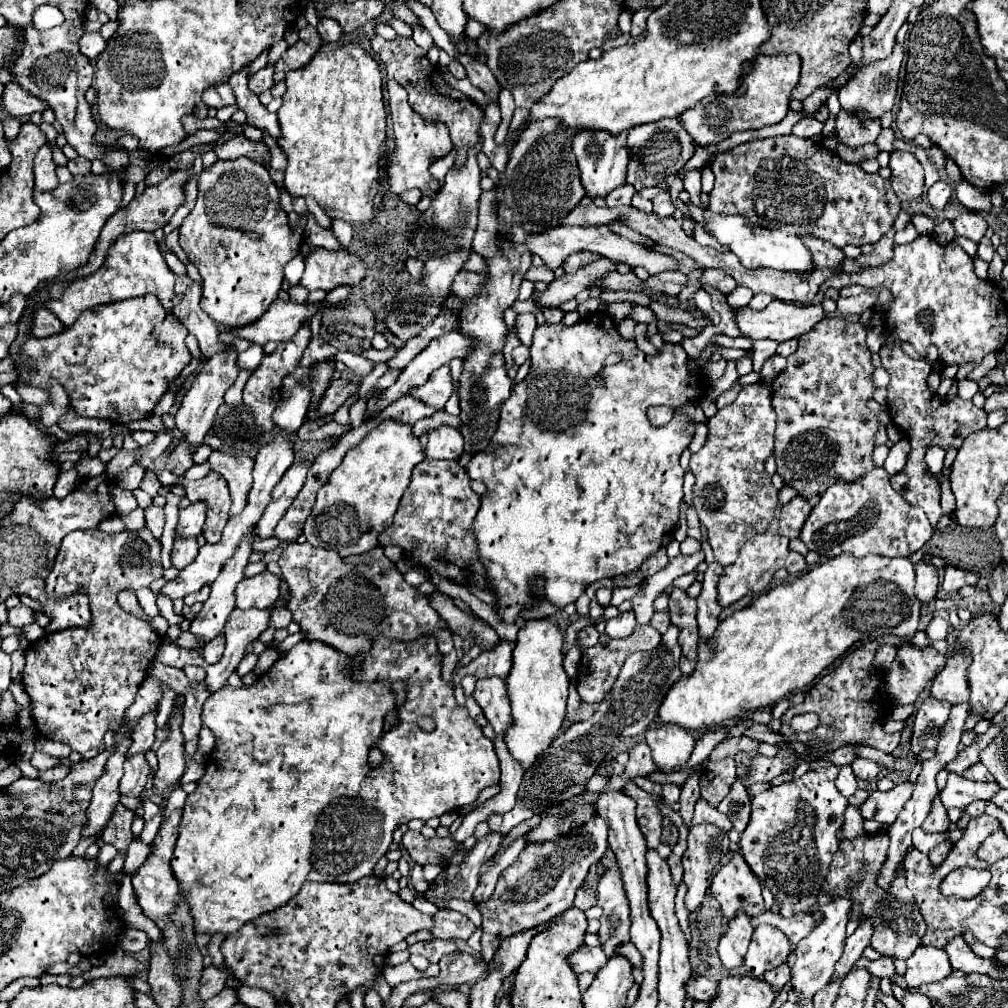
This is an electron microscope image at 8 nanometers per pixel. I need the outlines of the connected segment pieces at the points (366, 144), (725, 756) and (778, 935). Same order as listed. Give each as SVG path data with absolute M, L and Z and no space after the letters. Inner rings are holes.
M323 43L321 49L317 51L317 55L313 57L313 61L297 71L289 71L285 77L285 85L287 91L283 95L283 105L279 109L279 125L281 125L281 137L277 139L279 147L287 153L289 157L289 165L285 171L285 187L287 191L293 195L293 199L299 197L313 197L319 207L327 213L329 219L343 219L351 225L369 225L375 217L375 209L373 209L373 199L379 191L379 183L381 183L381 169L383 169L383 161L387 155L385 149L385 139L387 139L387 113L385 113L385 103L383 103L383 91L381 91L381 73L379 73L379 65L373 57L369 57L359 45L353 43Z
M731 737L721 741L709 755L709 769L701 777L701 797L711 805L717 805L735 781L735 753L757 751L763 741L749 737Z
M759 925L745 955L745 969L753 977L763 977L765 971L771 971L785 963L789 953L791 943L783 931L771 925Z

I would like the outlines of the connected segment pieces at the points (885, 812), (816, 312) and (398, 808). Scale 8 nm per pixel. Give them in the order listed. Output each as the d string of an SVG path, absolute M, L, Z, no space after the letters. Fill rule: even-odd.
M913 783L895 785L891 791L873 791L867 801L859 807L863 819L875 819L879 823L891 825L897 819L897 813L903 809L913 793Z
M771 301L763 311L751 309L751 307L737 307L735 311L735 321L737 327L741 331L743 337L751 337L751 339L777 339L777 341L787 341L793 337L801 337L805 333L809 333L823 317L825 311L821 309L821 305L795 305L795 303L787 303L787 301Z
M423 635L415 641L395 641L395 639L379 637L379 639L375 639L369 653L361 653L361 657L355 657L355 659L345 657L343 653L335 651L333 647L329 647L321 641L303 639L291 651L287 651L283 655L283 659L277 659L273 663L273 667L257 679L255 685L241 687L241 689L225 685L223 689L219 689L217 693L213 693L205 701L201 719L213 731L213 735L217 737L217 743L207 759L205 775L197 781L197 789L187 797L187 803L183 807L183 819L179 823L179 837L177 837L175 853L171 859L173 875L179 881L179 895L189 905L195 933L209 933L209 935L223 933L225 937L233 935L247 921L253 921L255 917L261 917L263 913L273 911L273 909L289 903L299 893L299 889L303 887L305 881L353 883L353 881L359 881L361 877L369 877L373 873L373 867L377 865L377 861L389 851L389 845L393 843L395 827L409 823L411 819L427 821L431 817L441 817L447 811L457 811L465 805L475 803L481 789L499 783L499 759L497 759L495 747L483 735L481 727L469 717L467 709L457 705L457 701L453 697L453 687L447 681L443 681L443 677L441 677L441 659L443 659L443 655L439 653L433 635ZM351 663L357 667L357 671L355 671L357 681L351 681L343 673L343 667L347 667ZM397 679L409 681L407 701L401 707L395 705L395 697L389 691L389 685ZM393 709L397 709L397 717L401 723L397 727L385 731L385 727L383 727L385 715L391 713ZM421 717L433 719L435 729L429 733L423 731L417 725L417 719L421 719ZM373 745L377 745L385 753L385 761L377 769L373 769L367 761L367 753Z

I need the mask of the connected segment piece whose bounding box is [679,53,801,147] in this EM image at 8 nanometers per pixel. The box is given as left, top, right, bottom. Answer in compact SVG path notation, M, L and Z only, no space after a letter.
M759 55L755 61L745 63L745 75L741 79L739 89L733 95L709 95L695 109L687 109L679 121L693 137L699 147L717 145L725 141L731 133L761 129L765 125L779 123L787 111L791 101L791 91L799 83L799 57L793 55Z

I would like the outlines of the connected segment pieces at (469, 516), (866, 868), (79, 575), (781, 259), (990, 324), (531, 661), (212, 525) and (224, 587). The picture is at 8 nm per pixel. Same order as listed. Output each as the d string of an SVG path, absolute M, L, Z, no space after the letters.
M423 459L421 465L413 469L411 483L395 513L395 521L391 529L381 533L379 545L399 545L417 567L431 567L451 581L463 581L463 569L477 559L475 537L469 529L481 505L481 497L471 489L469 481L467 471L457 465L457 461Z
M839 829L839 849L833 855L831 873L823 885L823 891L831 893L833 899L849 897L849 901L861 907L861 921L865 919L873 923L873 937L871 937L873 949L877 949L881 955L907 959L921 945L921 937L925 935L925 921L901 873L895 873L891 889L887 891L879 889L877 875L883 863L887 861L887 849L889 849L887 831L863 833L855 839L847 839L843 835L843 829Z
M147 527L139 531L125 529L115 535L105 531L73 531L63 539L55 565L45 579L45 595L71 597L77 591L85 591L91 601L93 629L63 629L53 633L53 641L51 635L45 635L25 649L25 671L21 683L31 697L31 713L43 737L67 743L73 751L81 753L83 759L89 759L105 749L105 731L121 727L123 713L135 701L135 695L147 677L163 637L151 627L149 621L123 611L117 601L117 593L123 589L149 587L153 581L163 577L163 571L161 541L155 539Z
M711 209L703 211L705 217L705 231L717 241L733 251L741 265L747 269L761 269L761 267L771 267L771 269L781 269L781 271L809 271L813 267L813 261L809 257L809 251L801 243L799 237L787 235L779 229L765 229L759 225L753 225L747 221L745 215L723 215L723 213L713 213Z
M919 235L915 241L907 243L907 245L895 245L893 247L893 259L879 265L879 267L867 267L859 273L835 273L833 277L829 277L821 289L841 289L847 285L863 285L863 287L881 287L881 289L889 289L893 295L893 305L887 311L887 319L885 319L885 329L899 341L909 341L915 351L925 357L927 349L931 345L935 345L939 349L941 355L941 363L943 365L967 365L967 363L981 363L983 355L987 353L995 353L999 351L1001 343L997 341L997 337L1001 335L999 331L1007 325L1007 305L1003 303L1003 299L999 297L999 289L991 283L991 281L983 281L975 275L973 271L973 259L955 243L947 243L945 247L939 245L931 235Z
M547 619L527 621L525 627L519 629L517 643L513 649L513 667L507 677L507 695L511 699L511 715L513 723L503 735L509 753L513 759L529 771L537 757L553 743L563 721L565 721L565 703L567 703L567 687L569 679L561 669L563 661L563 633L559 627Z
M211 471L207 477L199 481L181 479L179 483L185 487L185 493L191 501L199 501L199 499L207 501L207 523L203 535L207 543L217 543L221 539L223 527L229 521L229 507L231 507L225 479L219 473Z
M245 541L245 545L241 545L241 549L237 549L233 555L233 561L229 561L229 565L225 565L225 569L219 573L217 581L213 581L209 599L203 603L203 609L191 623L191 633L203 637L205 641L223 633L223 625L235 609L235 587L245 577L243 571L249 563L249 555L251 541Z

